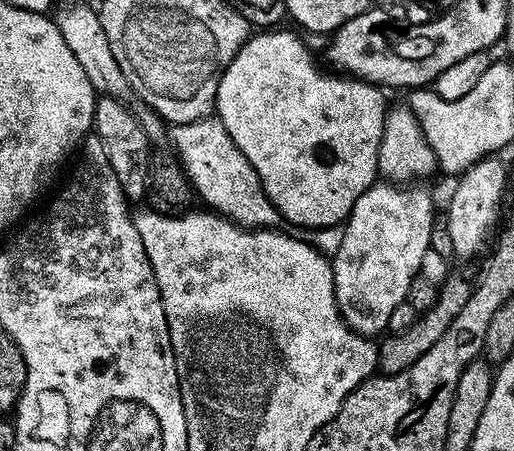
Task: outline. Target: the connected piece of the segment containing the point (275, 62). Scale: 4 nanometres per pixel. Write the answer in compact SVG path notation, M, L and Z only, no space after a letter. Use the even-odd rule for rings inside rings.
M290 31L253 33L226 68L216 93L215 117L256 169L269 200L283 221L293 222L296 226L341 225L354 208L358 196L370 189L378 178L376 157L384 131L385 91L351 76L328 74L320 74L315 60L304 54L303 44Z

